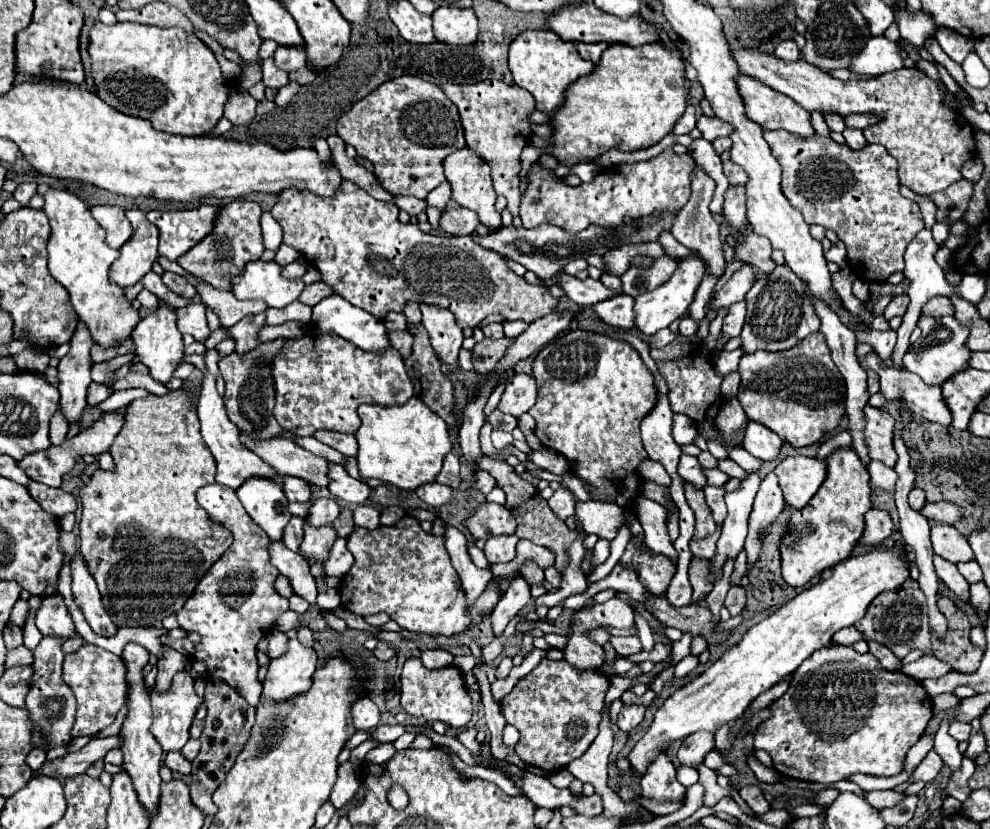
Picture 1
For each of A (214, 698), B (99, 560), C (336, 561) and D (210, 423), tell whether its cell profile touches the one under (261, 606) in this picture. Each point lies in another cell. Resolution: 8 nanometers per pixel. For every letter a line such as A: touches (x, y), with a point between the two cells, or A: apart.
A: touches (234, 688)
B: touches (212, 522)
C: apart
D: touches (225, 485)

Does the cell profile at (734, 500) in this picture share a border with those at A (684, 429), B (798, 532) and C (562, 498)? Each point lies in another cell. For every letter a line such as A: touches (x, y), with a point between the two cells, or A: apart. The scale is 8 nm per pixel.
A: apart
B: apart
C: apart

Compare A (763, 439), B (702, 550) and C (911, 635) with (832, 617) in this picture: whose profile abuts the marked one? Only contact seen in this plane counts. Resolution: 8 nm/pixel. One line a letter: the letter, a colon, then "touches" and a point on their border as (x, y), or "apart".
A: apart
B: apart
C: touches (876, 597)

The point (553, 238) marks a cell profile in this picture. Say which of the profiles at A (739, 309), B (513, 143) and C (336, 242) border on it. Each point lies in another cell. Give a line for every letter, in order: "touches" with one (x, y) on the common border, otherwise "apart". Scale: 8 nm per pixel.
A: apart
B: apart
C: touches (497, 253)

